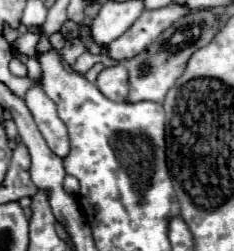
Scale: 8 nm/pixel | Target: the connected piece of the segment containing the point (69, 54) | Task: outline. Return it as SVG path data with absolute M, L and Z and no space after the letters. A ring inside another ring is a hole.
M77 38L77 40L67 40L67 42L65 42L65 46L61 48L61 54L65 56L65 60L67 60L69 64L73 64L73 62L75 62L75 58L77 58L77 56L81 56L83 52L87 52L87 50L89 50L89 48L87 48L87 44L85 44L83 40L79 40L79 38Z

